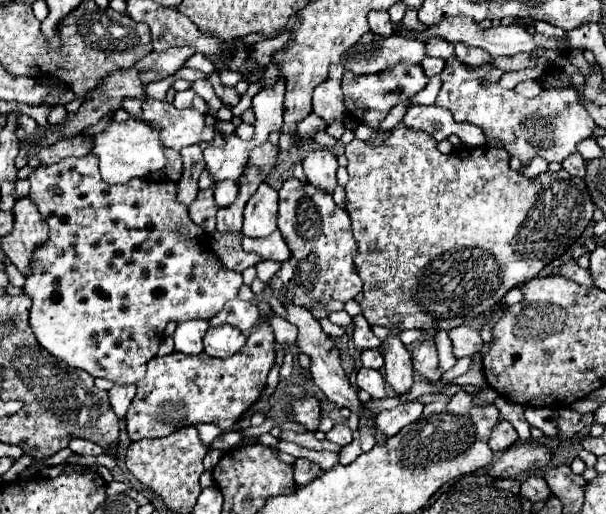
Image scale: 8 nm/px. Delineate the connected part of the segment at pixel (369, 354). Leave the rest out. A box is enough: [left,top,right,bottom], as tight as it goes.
[361,349,383,369]

